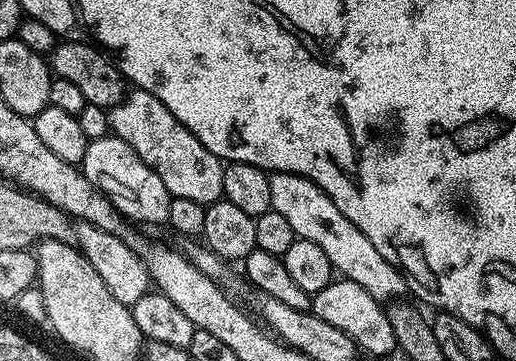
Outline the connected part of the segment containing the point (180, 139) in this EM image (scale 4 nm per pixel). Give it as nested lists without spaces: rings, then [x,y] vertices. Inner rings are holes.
[[[133,87],[114,107],[108,109],[108,126],[111,135],[122,138],[126,146],[131,146],[134,154],[162,178],[166,190],[171,196],[190,198],[190,202],[198,202],[205,206],[223,197],[222,174],[224,164],[154,94]]]

